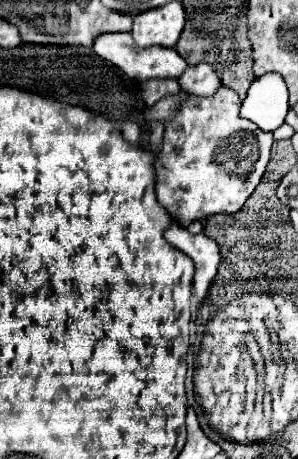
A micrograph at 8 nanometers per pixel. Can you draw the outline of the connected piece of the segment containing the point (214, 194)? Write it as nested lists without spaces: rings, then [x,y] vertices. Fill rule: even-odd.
[[[223,86],[213,96],[187,98],[177,116],[165,126],[163,152],[156,155],[154,162],[157,200],[185,228],[209,214],[241,210],[265,172],[273,134],[241,118],[239,108],[237,92]]]

